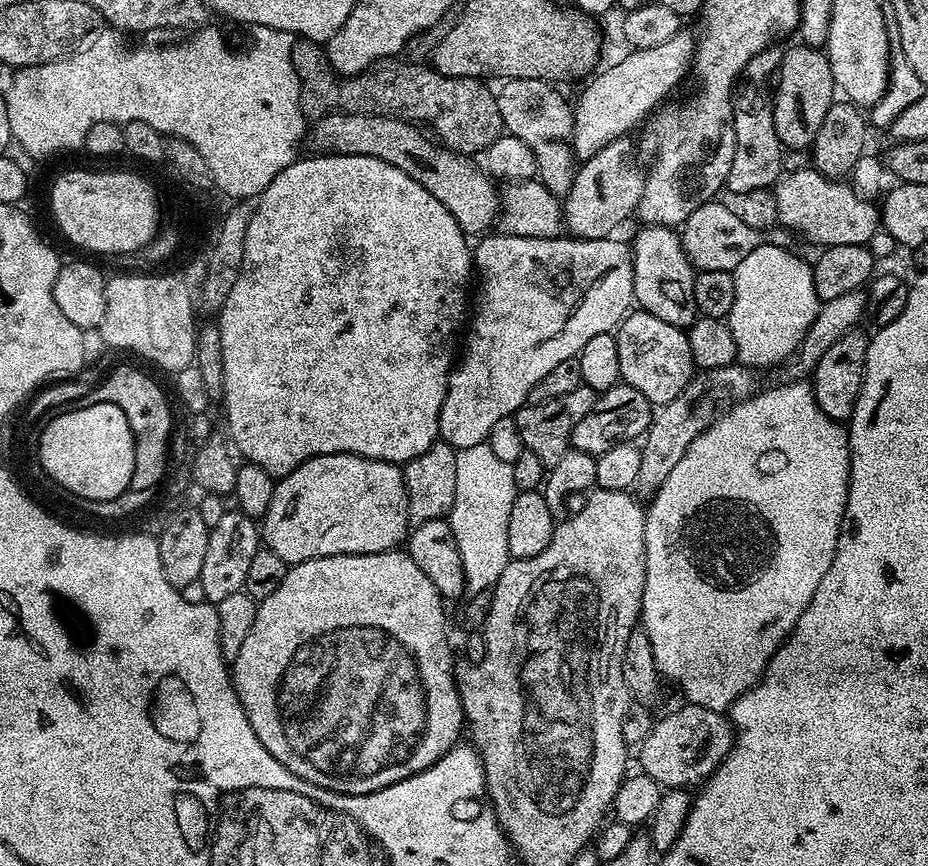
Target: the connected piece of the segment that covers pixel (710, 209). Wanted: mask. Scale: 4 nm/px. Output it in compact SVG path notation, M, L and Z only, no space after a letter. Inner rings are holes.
M709 202L698 206L698 210L694 210L694 214L690 214L690 218L686 218L682 227L679 229L680 245L684 247L684 253L693 269L705 272L706 270L726 270L735 273L746 255L756 250L758 246L765 243L765 235L758 229L754 229L743 220L738 219L737 215L732 211L726 210L721 202Z

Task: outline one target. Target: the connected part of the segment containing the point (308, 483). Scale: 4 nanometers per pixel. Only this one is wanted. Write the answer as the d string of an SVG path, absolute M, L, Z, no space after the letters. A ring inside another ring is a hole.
M335 452L325 456L315 456L299 464L290 474L279 477L276 480L274 498L270 498L270 510L266 510L266 514L262 518L263 547L269 548L274 554L278 554L278 558L285 560L289 566L312 560L316 556L357 556L358 554L390 552L399 549L407 541L409 531L408 487L404 485L404 474L401 465L382 462L365 456L355 456L349 452Z

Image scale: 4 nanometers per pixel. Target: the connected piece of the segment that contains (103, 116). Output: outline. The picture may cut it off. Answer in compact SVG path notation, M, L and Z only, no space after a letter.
M253 24L252 45L241 52L231 52L223 34L212 27L197 27L189 35L193 36L181 44L136 48L133 52L120 52L115 31L100 30L90 42L71 54L61 55L59 60L19 69L6 93L13 141L32 156L56 156L59 152L83 149L86 134L94 122L114 122L121 126L146 122L146 126L154 126L154 130L167 137L190 142L202 154L204 167L213 175L215 187L226 195L259 197L286 166L296 163L296 151L300 144L302 148L306 136L306 121L300 109L300 83L292 65L294 38L288 32Z

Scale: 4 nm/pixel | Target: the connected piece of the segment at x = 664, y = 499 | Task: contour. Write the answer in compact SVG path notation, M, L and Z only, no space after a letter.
M788 382L792 384L784 384L781 388L768 388L757 391L748 397L747 400L740 401L739 404L733 404L723 414L717 415L716 421L712 423L705 432L698 438L694 438L694 442L682 454L682 459L678 462L678 466L674 466L674 470L670 470L670 478L666 478L666 482L662 482L662 486L651 497L650 503L647 505L646 515L644 518L644 549L646 550L646 578L644 579L644 593L642 594L642 602L640 603L639 619L642 621L642 631L650 638L650 650L654 650L654 662L656 669L660 671L661 677L665 681L673 680L678 687L684 691L683 699L689 704L697 704L698 706L706 706L715 712L724 712L731 709L732 703L742 695L748 692L756 685L761 676L763 676L768 663L772 661L772 655L775 654L780 645L788 639L792 633L792 628L796 624L796 619L803 614L806 606L810 606L810 602L814 598L814 590L818 590L818 582L822 582L822 578L826 578L826 570L830 570L832 560L836 556L836 543L840 537L840 527L844 521L844 511L846 510L846 502L848 501L848 483L850 482L850 470L852 469L852 455L850 454L850 446L848 445L848 429L839 420L832 420L826 414L822 414L822 410L818 406L818 402L814 398L811 387L804 382Z

